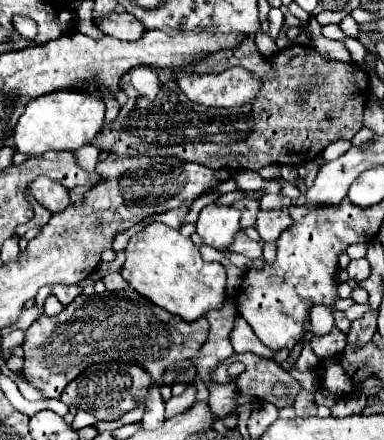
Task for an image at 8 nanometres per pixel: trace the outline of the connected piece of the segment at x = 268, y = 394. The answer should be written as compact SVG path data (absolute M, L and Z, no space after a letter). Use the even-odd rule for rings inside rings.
M234 353L226 361L222 361L216 367L216 371L212 373L212 381L218 381L218 383L230 381L228 367L234 361L242 361L246 365L246 371L240 373L234 379L236 385L238 385L238 389L242 393L254 395L254 397L264 399L264 401L270 401L276 407L284 407L284 405L292 405L294 403L294 397L296 397L296 393L300 389L300 385L296 383L296 379L288 371L284 371L280 365L272 363L270 359L258 357L254 353ZM278 383L282 383L282 385L286 385L290 389L288 397L276 397L274 395L274 385L278 385Z

